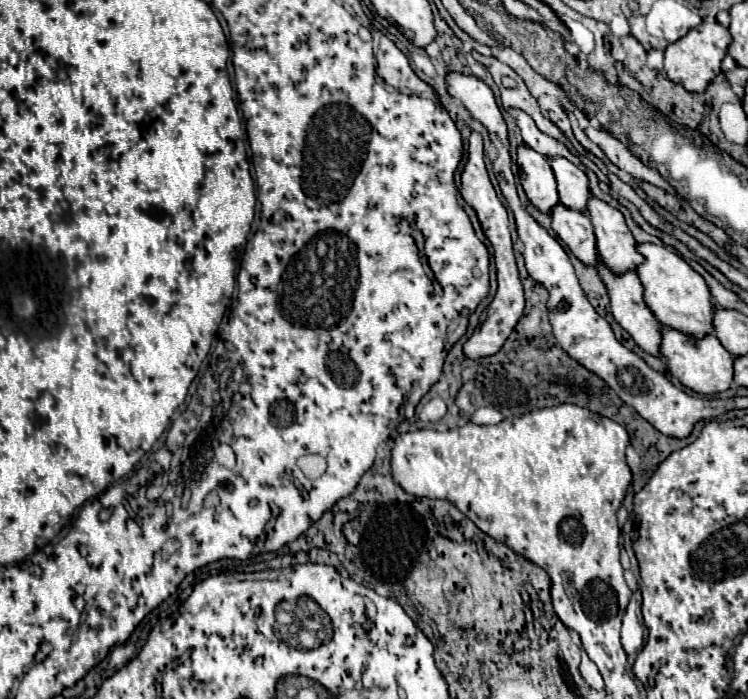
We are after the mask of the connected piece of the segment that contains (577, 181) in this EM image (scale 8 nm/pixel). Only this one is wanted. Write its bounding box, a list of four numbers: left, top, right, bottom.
[550,158,592,214]

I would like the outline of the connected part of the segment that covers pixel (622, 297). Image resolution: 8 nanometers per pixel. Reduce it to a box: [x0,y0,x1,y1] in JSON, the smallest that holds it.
[598,262,662,356]

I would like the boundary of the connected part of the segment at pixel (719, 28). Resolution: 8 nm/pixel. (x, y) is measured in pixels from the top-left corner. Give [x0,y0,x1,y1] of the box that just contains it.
[664,20,732,92]

